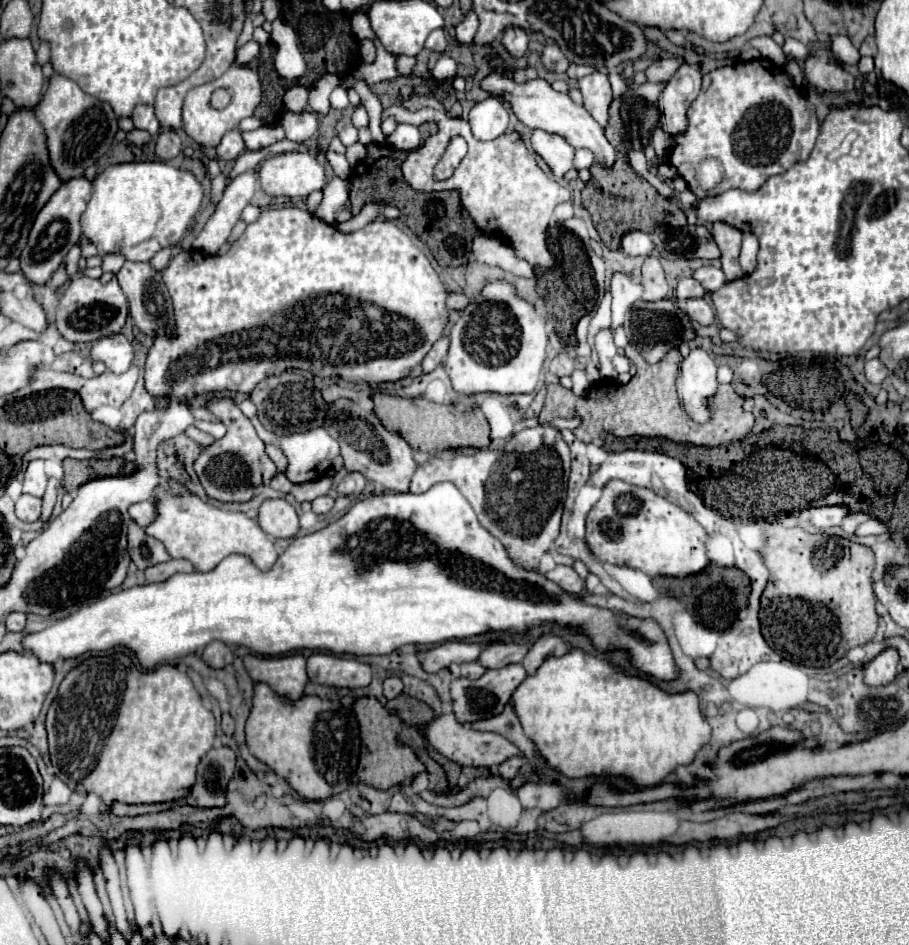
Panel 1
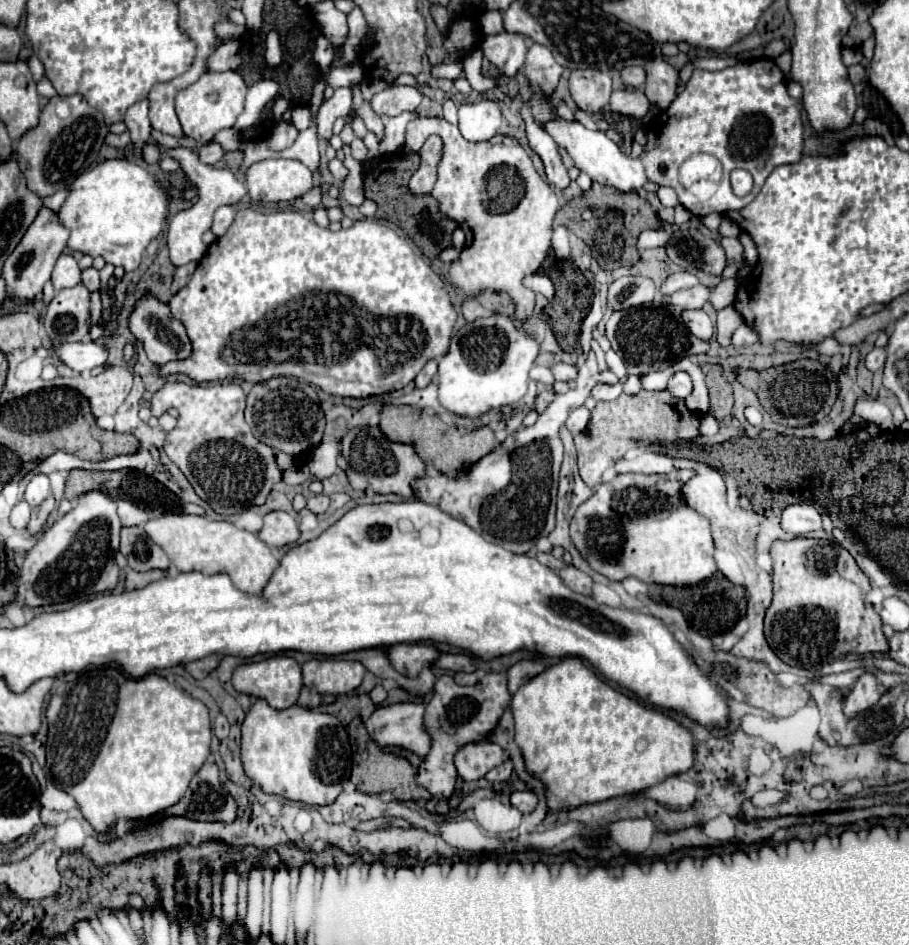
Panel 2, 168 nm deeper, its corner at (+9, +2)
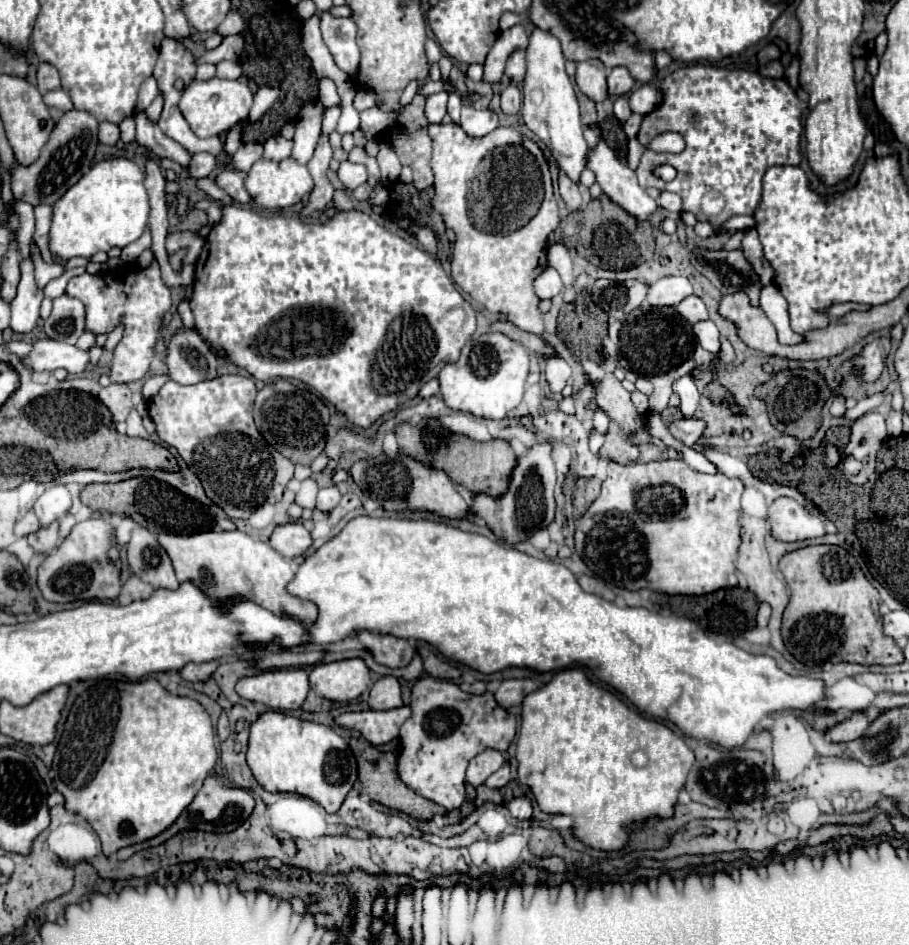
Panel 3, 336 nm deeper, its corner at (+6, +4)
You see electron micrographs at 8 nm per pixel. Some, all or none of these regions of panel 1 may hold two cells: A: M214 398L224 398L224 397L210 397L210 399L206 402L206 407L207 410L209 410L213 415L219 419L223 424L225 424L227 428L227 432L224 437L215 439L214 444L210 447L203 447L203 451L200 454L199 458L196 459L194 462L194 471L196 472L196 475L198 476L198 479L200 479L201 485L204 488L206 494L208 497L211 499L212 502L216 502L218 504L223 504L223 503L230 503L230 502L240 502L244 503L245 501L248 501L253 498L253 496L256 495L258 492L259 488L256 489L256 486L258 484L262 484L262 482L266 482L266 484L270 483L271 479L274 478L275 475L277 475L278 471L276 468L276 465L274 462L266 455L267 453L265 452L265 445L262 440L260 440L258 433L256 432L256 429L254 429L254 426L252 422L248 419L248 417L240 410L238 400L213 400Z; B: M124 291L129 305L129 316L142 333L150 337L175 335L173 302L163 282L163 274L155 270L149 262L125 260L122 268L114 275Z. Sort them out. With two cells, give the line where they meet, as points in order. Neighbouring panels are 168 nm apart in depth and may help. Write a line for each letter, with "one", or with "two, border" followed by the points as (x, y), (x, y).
A: one
B: one

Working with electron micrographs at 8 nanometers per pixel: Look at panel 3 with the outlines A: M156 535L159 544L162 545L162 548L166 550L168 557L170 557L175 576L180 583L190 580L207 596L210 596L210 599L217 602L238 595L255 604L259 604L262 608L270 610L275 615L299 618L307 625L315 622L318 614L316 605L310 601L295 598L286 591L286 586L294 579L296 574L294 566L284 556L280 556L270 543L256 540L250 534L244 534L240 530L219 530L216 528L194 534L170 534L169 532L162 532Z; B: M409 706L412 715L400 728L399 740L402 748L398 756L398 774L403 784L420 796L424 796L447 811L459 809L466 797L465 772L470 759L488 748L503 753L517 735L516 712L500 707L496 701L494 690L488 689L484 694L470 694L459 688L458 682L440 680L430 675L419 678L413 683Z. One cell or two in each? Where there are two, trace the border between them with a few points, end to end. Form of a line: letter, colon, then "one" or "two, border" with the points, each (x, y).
A: one
B: one

